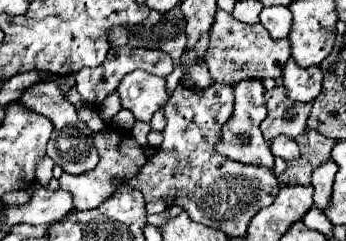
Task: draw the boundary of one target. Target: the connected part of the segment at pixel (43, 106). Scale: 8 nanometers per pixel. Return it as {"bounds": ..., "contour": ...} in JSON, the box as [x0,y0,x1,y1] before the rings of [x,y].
{"bounds":[21,74,99,174],"contour":[[[51,74],[43,76],[37,84],[29,86],[23,92],[21,102],[27,108],[31,108],[33,112],[47,116],[55,124],[55,130],[51,132],[49,144],[47,144],[47,156],[51,156],[55,160],[55,164],[59,164],[67,174],[83,174],[83,172],[95,168],[99,156],[97,156],[97,150],[95,150],[93,140],[91,140],[91,130],[77,118],[75,106],[65,98],[59,84],[61,84],[59,76]]]}

